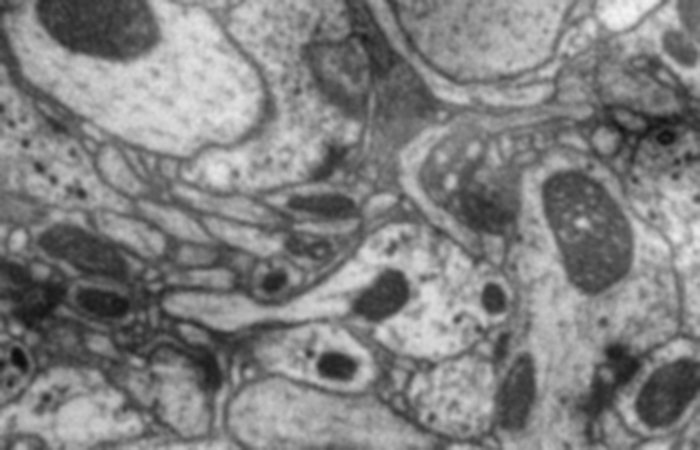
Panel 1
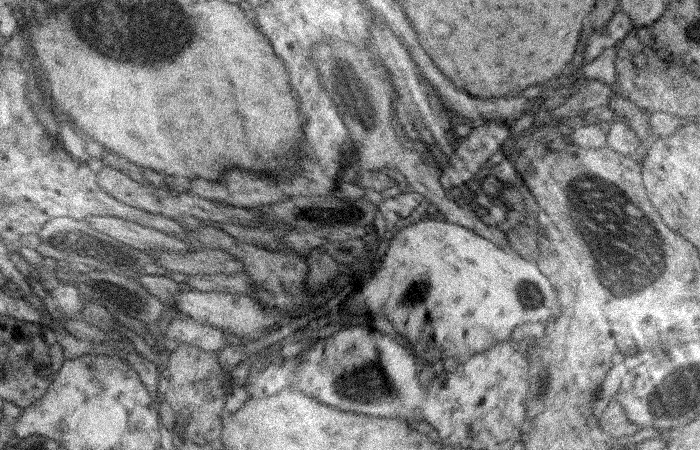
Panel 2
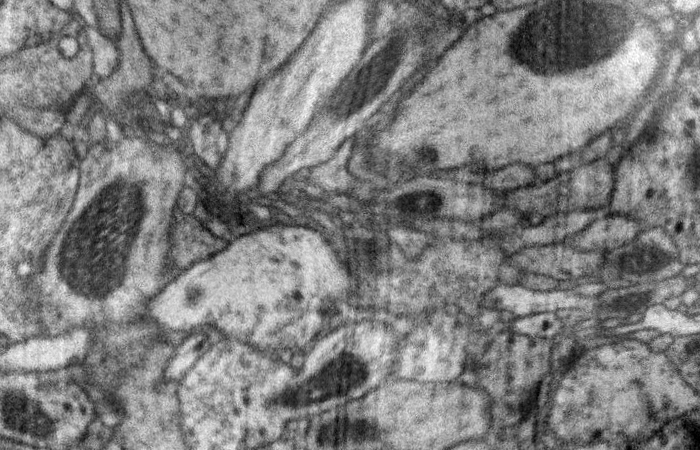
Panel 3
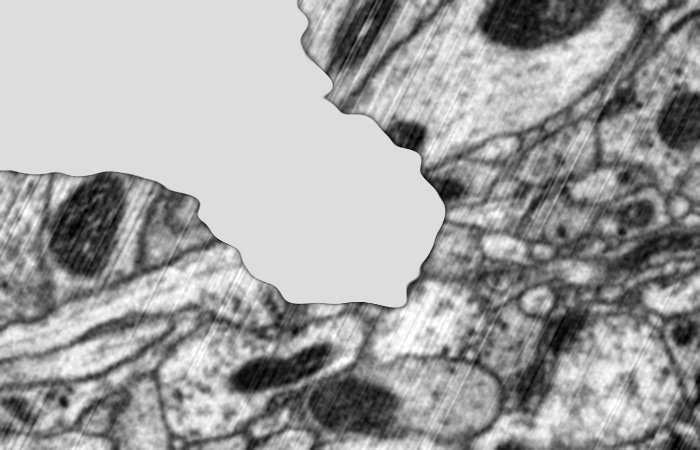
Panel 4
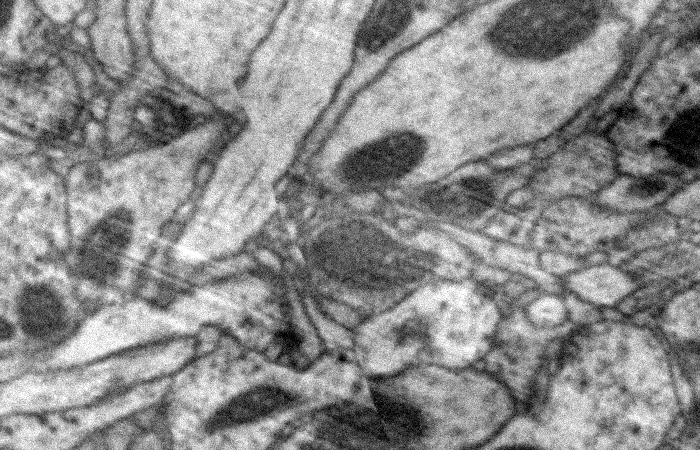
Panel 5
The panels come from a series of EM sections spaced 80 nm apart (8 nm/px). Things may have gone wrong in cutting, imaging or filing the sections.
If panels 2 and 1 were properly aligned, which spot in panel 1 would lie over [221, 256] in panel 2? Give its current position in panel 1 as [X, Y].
[185, 247]

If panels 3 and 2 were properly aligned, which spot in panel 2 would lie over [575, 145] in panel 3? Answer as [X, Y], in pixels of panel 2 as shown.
[132, 155]

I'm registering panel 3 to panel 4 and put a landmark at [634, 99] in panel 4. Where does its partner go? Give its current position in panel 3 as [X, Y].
[652, 139]

